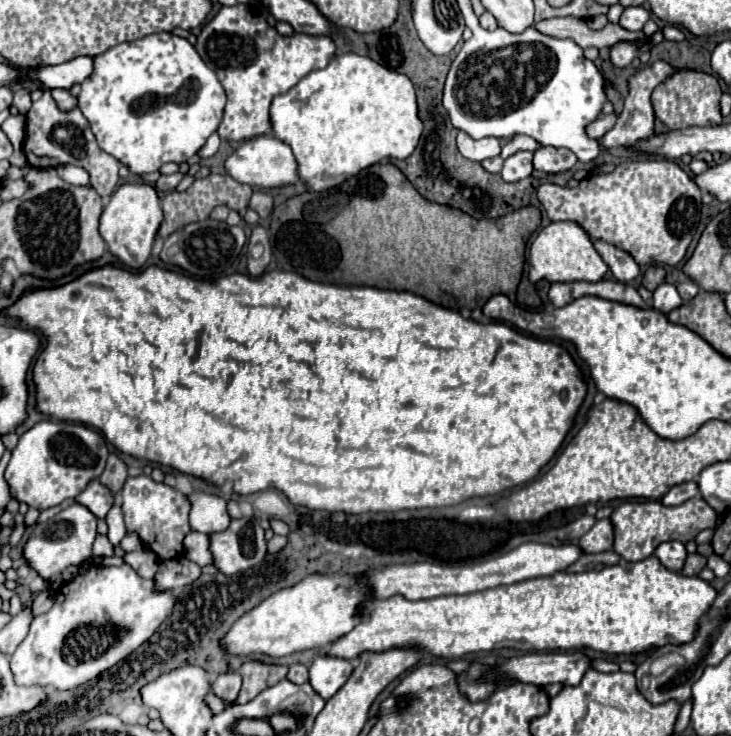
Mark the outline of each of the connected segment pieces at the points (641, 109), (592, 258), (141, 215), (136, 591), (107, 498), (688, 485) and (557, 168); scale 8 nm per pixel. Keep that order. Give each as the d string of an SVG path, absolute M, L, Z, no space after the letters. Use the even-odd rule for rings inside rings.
M658 60L658 62L650 64L650 66L646 66L642 72L636 72L630 78L630 84L628 84L630 86L630 94L626 96L628 106L624 106L622 114L618 116L616 126L602 138L602 144L606 148L630 148L636 142L654 136L654 112L652 112L652 104L650 104L650 94L656 88L656 84L660 84L662 80L666 80L668 76L672 76L674 72L676 72L676 68L672 68L670 64Z
M552 222L546 228L542 228L536 236L536 240L530 246L529 260L529 280L548 280L548 282L576 282L576 280L586 280L586 282L598 282L604 278L608 272L606 262L598 256L588 232L574 224L574 222Z
M124 184L112 194L110 202L104 208L104 214L100 218L100 236L108 244L112 256L116 256L124 266L140 270L150 258L160 224L162 208L156 190L148 184Z
M130 564L88 566L54 592L54 606L34 616L28 636L10 656L16 684L78 688L124 660L142 646L170 616L176 604L172 590L156 590L154 580L136 574Z
M92 480L74 500L78 504L86 506L96 518L104 518L112 506L112 502L114 502L110 490L106 486L102 486L98 480Z
M682 482L678 486L672 486L668 494L662 498L662 504L666 506L678 506L684 504L686 500L694 498L698 494L698 484L696 482Z
M538 148L534 152L534 168L546 174L564 174L576 164L574 152L566 148Z

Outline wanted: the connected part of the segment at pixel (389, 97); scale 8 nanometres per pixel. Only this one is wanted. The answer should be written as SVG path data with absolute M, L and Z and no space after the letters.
M354 52L334 56L326 68L312 70L292 90L276 96L270 104L270 126L272 134L292 148L298 164L298 176L314 192L330 190L384 158L408 158L422 134L422 122L418 118L418 104L410 78Z

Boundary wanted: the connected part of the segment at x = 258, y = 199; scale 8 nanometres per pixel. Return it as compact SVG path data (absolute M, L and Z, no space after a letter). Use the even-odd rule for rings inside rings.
M256 190L256 192L252 194L248 206L250 206L252 210L256 210L260 218L266 218L266 216L270 216L270 212L272 212L274 198L272 198L268 192L264 192L264 190Z

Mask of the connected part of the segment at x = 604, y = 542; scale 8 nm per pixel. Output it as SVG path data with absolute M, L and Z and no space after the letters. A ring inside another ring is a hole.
M598 520L578 542L580 550L584 554L598 554L604 550L612 550L612 542L614 542L614 530L610 520Z

